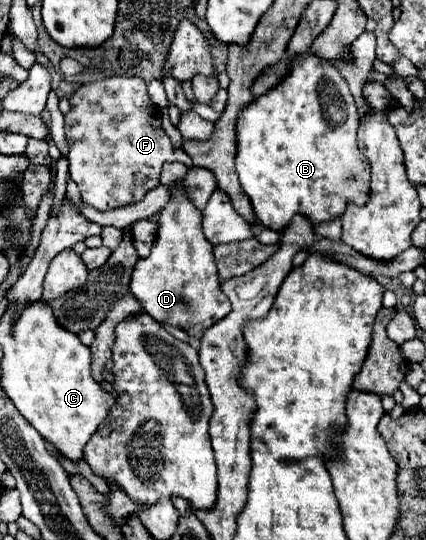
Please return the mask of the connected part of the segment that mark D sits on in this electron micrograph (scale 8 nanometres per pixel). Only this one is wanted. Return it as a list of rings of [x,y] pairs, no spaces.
[[[164,163],[160,185],[170,191],[170,201],[158,213],[158,235],[152,245],[152,253],[146,259],[138,259],[130,277],[130,291],[140,301],[142,309],[154,317],[158,323],[174,325],[186,331],[192,339],[200,339],[200,335],[214,325],[216,321],[224,319],[230,313],[230,301],[220,289],[218,267],[214,267],[214,245],[202,235],[202,211],[190,203],[190,197],[182,191],[182,179],[186,177],[188,167],[184,163]]]

